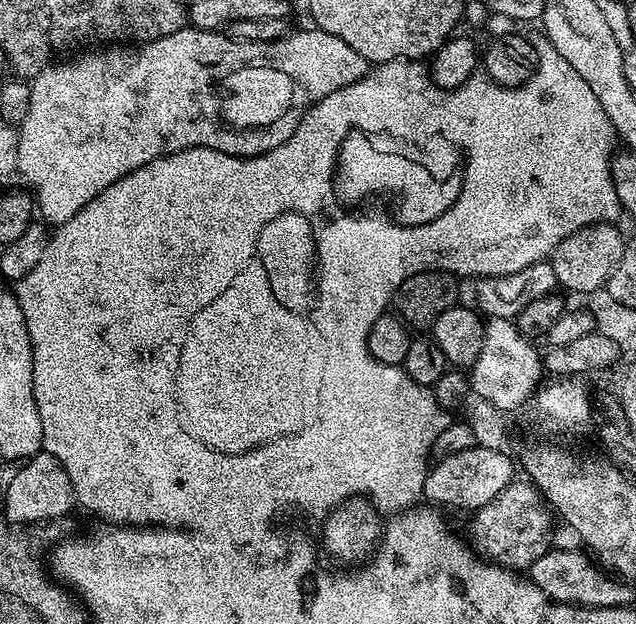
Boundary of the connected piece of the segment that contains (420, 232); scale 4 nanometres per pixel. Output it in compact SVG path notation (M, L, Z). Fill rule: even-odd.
M545 38L539 39L536 47L538 50L538 68L534 71L533 76L531 76L529 80L524 81L516 88L505 88L502 84L498 84L485 74L475 74L469 76L459 88L447 90L445 88L439 88L438 85L434 83L427 65L426 68L424 66L425 63L416 60L388 60L385 63L379 63L377 66L371 67L366 75L360 77L356 82L352 82L340 90L332 90L332 94L320 98L320 102L313 104L311 108L302 115L301 122L296 126L294 133L290 135L288 140L272 150L268 150L259 156L245 157L224 154L220 150L212 150L211 148L185 148L182 152L173 152L170 156L161 156L152 162L140 166L136 170L132 170L124 178L112 182L112 186L105 188L100 195L96 198L92 198L90 202L85 204L76 215L72 218L68 218L68 222L57 225L57 227L53 229L52 235L47 239L44 254L40 254L40 262L36 262L36 266L32 266L32 270L28 274L24 274L21 280L17 281L16 295L18 297L20 309L23 311L24 322L27 324L27 330L31 340L32 390L35 394L36 406L39 408L40 423L43 427L42 447L48 454L54 455L57 462L60 462L64 470L67 471L68 478L71 479L73 499L77 501L79 505L82 503L92 515L99 516L97 518L99 521L112 524L120 524L123 526L165 526L170 520L182 520L182 531L184 531L188 537L191 537L193 542L200 542L201 545L225 546L229 552L246 552L247 546L252 543L252 536L250 536L252 526L268 523L277 512L282 512L285 508L294 508L306 514L322 518L329 515L331 509L339 507L343 501L353 496L363 495L366 496L373 507L384 516L391 516L395 514L395 512L405 511L407 508L415 505L423 497L422 490L424 482L426 481L425 473L428 466L428 463L426 464L426 458L427 456L429 458L430 451L433 449L434 443L438 440L440 434L446 430L449 424L451 424L452 416L449 416L451 413L437 402L437 398L433 391L427 385L416 383L401 365L380 363L380 361L371 356L367 346L367 338L374 322L385 313L385 310L395 299L402 283L410 275L414 275L420 271L446 271L457 278L464 278L464 276L481 278L484 276L507 276L513 272L522 272L526 268L532 267L533 264L543 263L543 261L554 253L558 243L564 238L571 236L576 230L586 228L590 224L601 224L603 222L613 221L615 219L613 216L616 214L619 215L620 212L618 195L616 194L614 183L610 177L610 157L616 148L616 133L612 126L612 122L608 118L608 114L604 114L604 106L600 106L600 102L596 98L596 94L592 94L592 89L588 86L588 82L584 82L584 78L580 78L580 74L576 74L576 70L574 70L568 62L564 62L564 58L562 58L552 46L550 40ZM356 122L358 122L358 126L364 126L364 128L390 128L390 130L408 130L408 128L440 130L440 128L442 128L444 132L448 132L450 138L462 142L462 150L464 150L464 158L460 160L460 196L454 198L448 206L444 206L444 210L438 212L436 216L432 216L432 218L428 218L428 220L420 220L418 224L414 224L412 230L410 230L410 222L408 222L408 220L398 220L398 222L390 224L390 222L384 220L384 218L366 220L364 216L354 216L354 214L346 214L344 210L340 210L338 204L336 204L336 202L330 198L330 194L328 194L328 170L330 170L330 162L332 162L332 156L334 156L338 138L342 138L342 134L348 130L348 126L350 126L350 124L356 124ZM324 248L382 248L382 268L386 268L386 272L382 272L382 280L386 280L387 298L387 300L382 300L383 308L376 308L376 312L374 312L374 310L372 310L370 306L366 306L366 302L362 302L360 296L356 296L356 294L338 292L338 290L326 290L326 272L324 272L326 268L324 268L324 262L322 262L322 250L324 250ZM250 264L258 264L258 268L262 268L262 276L266 276L266 288L270 288L270 296L274 296L274 304L278 304L278 308L282 308L282 312L290 312L290 316L298 316L298 320L302 320L302 324L306 324L306 328L310 328L310 332L314 332L314 336L318 336L318 344L322 344L322 372L324 372L324 378L322 378L322 396L330 396L330 400L322 400L322 418L320 418L318 414L306 418L306 432L304 432L298 440L294 440L294 444L290 444L290 464L294 464L294 468L306 468L306 464L310 464L310 468L314 468L314 472L318 472L318 476L322 476L322 480L282 480L280 474L278 474L278 468L290 468L290 464L278 464L278 462L276 462L274 448L262 448L261 451L250 453L250 456L239 457L237 459L226 459L226 457L214 456L214 453L206 452L205 448L200 448L198 445L191 443L191 440L188 440L186 436L182 436L181 432L178 432L178 425L174 424L172 410L169 409L168 399L169 371L173 367L174 360L177 359L178 336L181 335L181 325L184 314L195 307L202 307L202 312L206 312L206 308L210 308L210 300L214 300L214 296L218 296L218 300L222 300L222 296L226 296L226 292L230 292L230 288L226 288L226 284L230 284L230 280L238 280L238 276L242 276L242 272L246 272L246 268L250 268ZM242 508L244 508L244 512L246 512L246 520L230 520L230 524L214 524L214 520L190 520L190 524L188 524L188 518L190 518L194 512L200 512L200 514L202 514L202 512L208 512L208 510L218 510L218 512L224 512L224 514L226 514L226 512L232 512L232 514L238 512L238 514L242 514Z

